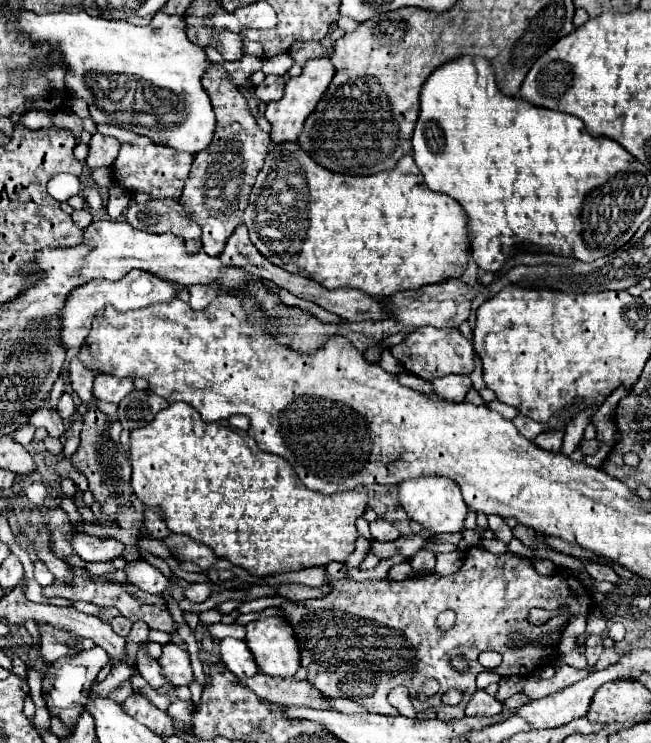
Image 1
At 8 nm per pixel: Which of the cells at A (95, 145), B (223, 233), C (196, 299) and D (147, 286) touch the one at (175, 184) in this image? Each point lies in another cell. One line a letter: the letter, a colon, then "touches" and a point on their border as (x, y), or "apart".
A: touches (117, 155)
B: touches (187, 178)
C: apart
D: apart

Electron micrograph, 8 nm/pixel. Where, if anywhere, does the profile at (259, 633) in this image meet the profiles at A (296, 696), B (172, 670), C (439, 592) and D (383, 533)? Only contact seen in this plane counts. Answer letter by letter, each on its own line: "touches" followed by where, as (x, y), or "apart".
A: touches (275, 676)
B: apart
C: touches (294, 638)
D: apart

